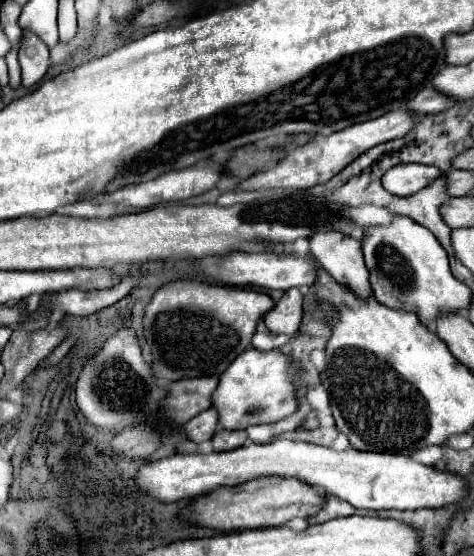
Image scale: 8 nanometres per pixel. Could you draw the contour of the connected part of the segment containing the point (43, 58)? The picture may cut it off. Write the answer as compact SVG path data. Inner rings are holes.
M23 32L23 38L25 40L19 48L19 64L23 70L23 86L31 88L45 76L51 62L47 46L33 32Z

